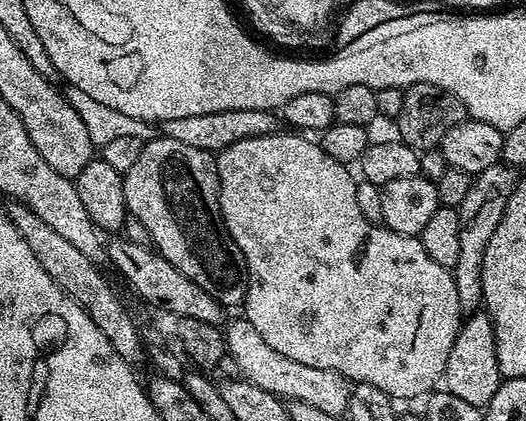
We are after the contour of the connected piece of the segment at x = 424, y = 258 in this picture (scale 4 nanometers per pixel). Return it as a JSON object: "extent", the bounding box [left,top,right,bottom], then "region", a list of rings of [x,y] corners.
{"extent":[216,132,464,400],"region":[[[273,132],[240,140],[216,154],[218,203],[222,222],[228,228],[232,240],[236,240],[236,248],[240,248],[246,261],[248,288],[244,303],[245,318],[252,324],[252,328],[256,328],[256,332],[260,332],[268,348],[276,348],[280,356],[288,356],[288,360],[296,360],[296,364],[308,364],[308,368],[332,368],[349,378],[351,383],[374,384],[376,388],[380,388],[380,392],[390,395],[394,400],[414,398],[422,393],[425,395],[433,382],[443,381],[452,344],[464,321],[464,311],[456,296],[453,273],[436,264],[436,260],[432,260],[432,256],[424,252],[417,237],[397,234],[387,230],[385,225],[368,221],[364,212],[360,212],[360,204],[356,204],[356,178],[349,174],[350,170],[345,165],[326,155],[317,141],[309,142],[306,139],[309,137],[298,132],[280,133]]]}

